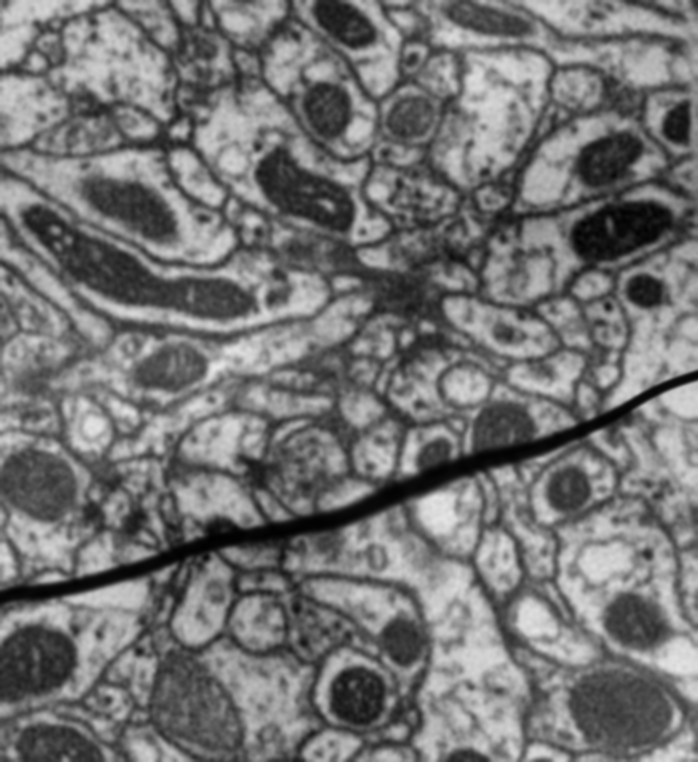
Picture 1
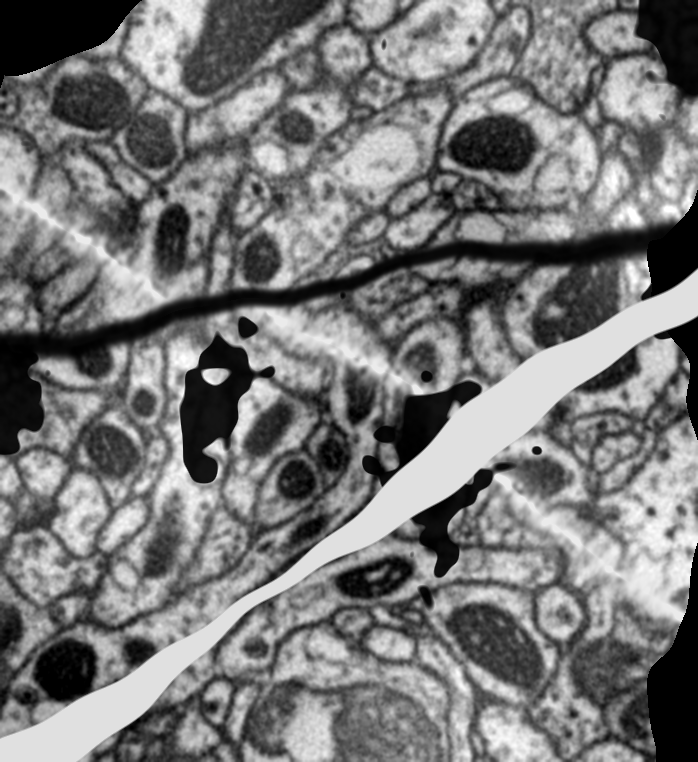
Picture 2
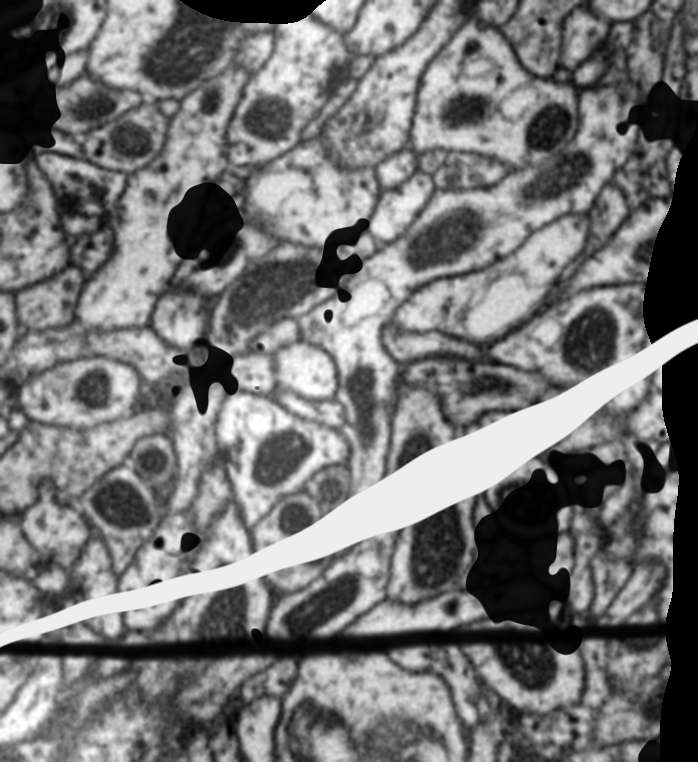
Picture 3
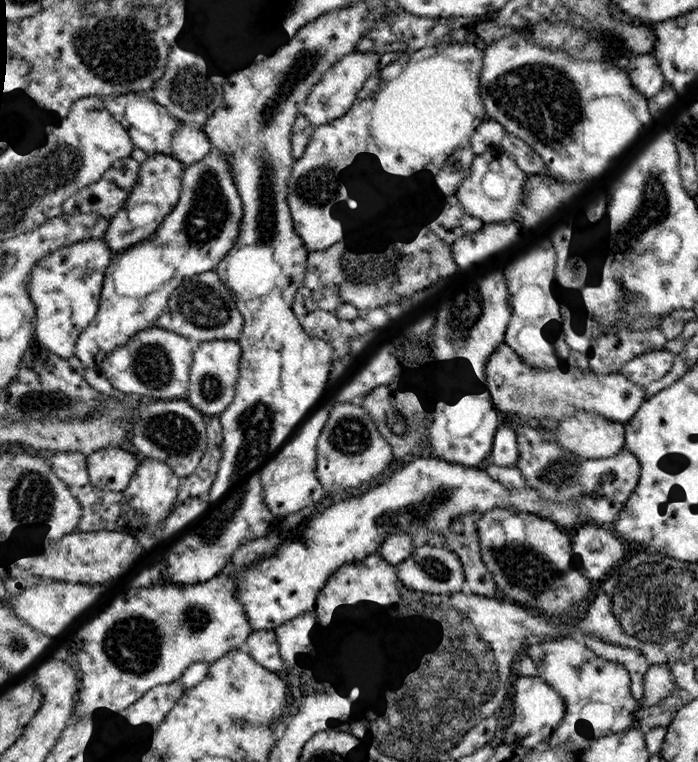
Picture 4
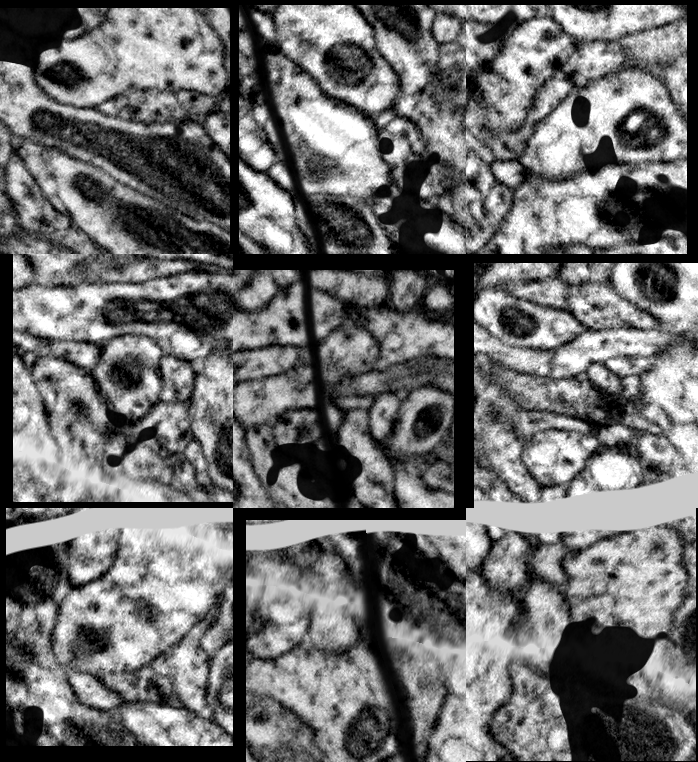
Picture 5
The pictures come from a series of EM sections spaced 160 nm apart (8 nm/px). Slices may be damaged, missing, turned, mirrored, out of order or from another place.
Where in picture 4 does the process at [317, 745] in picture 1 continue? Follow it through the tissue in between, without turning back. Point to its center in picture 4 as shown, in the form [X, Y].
[331, 758]

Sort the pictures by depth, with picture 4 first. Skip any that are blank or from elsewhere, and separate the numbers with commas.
4, 2, 3, 5, 1

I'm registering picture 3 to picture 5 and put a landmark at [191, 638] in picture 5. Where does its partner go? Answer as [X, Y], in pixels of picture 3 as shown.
[487, 695]

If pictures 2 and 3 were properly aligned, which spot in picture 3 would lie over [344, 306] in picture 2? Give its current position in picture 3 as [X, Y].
[335, 337]

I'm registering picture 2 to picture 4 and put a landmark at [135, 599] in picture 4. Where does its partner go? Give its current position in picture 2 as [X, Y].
[73, 626]

